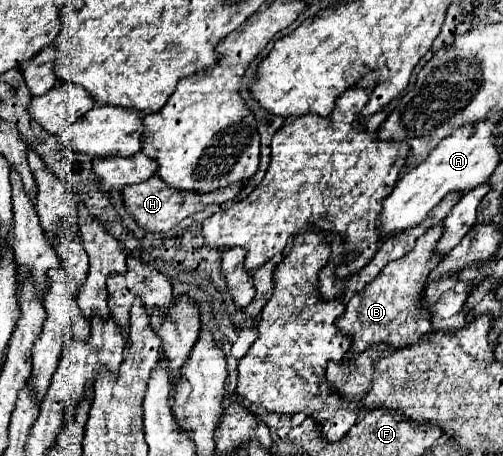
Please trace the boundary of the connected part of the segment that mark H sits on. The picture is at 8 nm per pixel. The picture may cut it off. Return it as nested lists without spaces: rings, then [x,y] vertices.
[[[151,176],[145,182],[125,186],[123,188],[123,200],[125,200],[125,208],[137,220],[139,226],[143,226],[149,232],[167,232],[173,226],[177,226],[183,218],[203,210],[203,206],[207,206],[207,204],[223,204],[227,200],[233,200],[241,192],[241,188],[243,188],[243,182],[239,182],[239,184],[235,182],[235,184],[229,184],[225,188],[219,188],[219,190],[213,190],[213,192],[205,192],[205,194],[201,194],[201,192],[185,192],[185,190],[169,188],[159,176]]]

